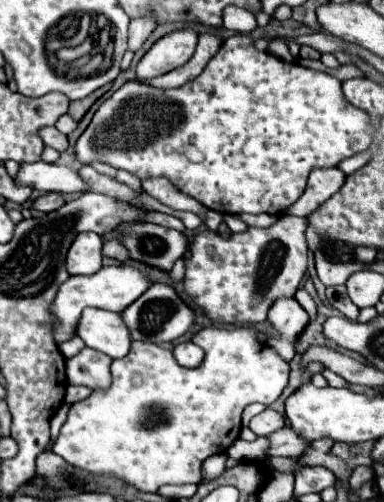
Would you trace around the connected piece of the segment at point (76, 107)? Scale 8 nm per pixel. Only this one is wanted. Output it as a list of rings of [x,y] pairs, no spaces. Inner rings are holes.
[[[94,91],[92,95],[88,95],[86,99],[82,99],[82,101],[72,101],[70,103],[70,109],[68,109],[68,115],[74,119],[74,121],[80,121],[84,115],[86,115],[86,111],[92,107],[92,103],[98,99],[98,91]]]

